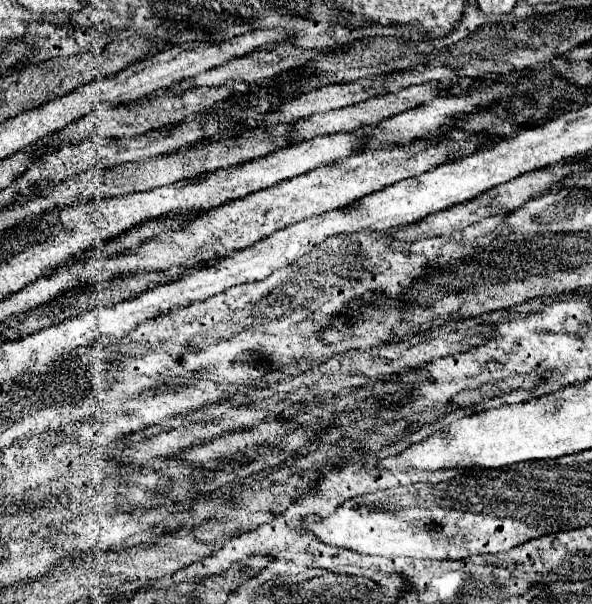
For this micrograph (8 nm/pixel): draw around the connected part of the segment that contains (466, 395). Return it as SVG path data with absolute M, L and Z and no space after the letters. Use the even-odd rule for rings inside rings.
M480 389L462 391L462 393L458 393L456 397L452 397L452 399L454 399L454 401L452 401L452 409L456 409L456 407L472 407L472 405L476 405L482 397L484 397L484 393L482 393Z

